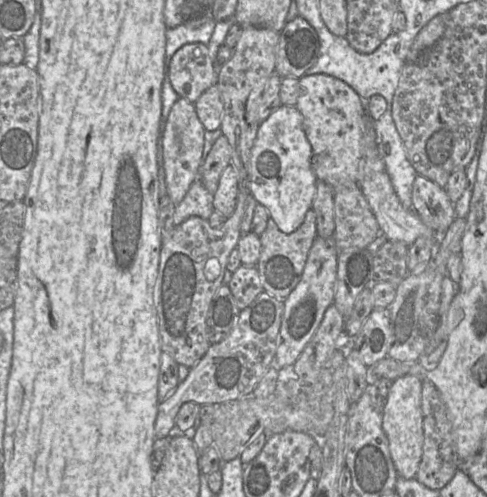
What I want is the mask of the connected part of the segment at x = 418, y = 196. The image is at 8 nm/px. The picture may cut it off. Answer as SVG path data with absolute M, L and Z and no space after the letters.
M421 175L413 182L412 210L438 236L445 233L456 218L454 203L445 189Z

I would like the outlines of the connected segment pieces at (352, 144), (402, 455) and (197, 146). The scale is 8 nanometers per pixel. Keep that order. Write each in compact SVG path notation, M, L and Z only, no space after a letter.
M318 73L299 78L295 107L303 117L303 130L312 149L311 167L318 181L331 187L357 182L366 102L342 80Z
M415 375L395 379L384 402L382 428L388 439L389 452L397 475L404 479L416 478L423 452L422 380Z
M179 97L169 112L162 141L167 194L175 205L182 201L191 184L199 177L204 133L205 128L198 119L194 103Z

